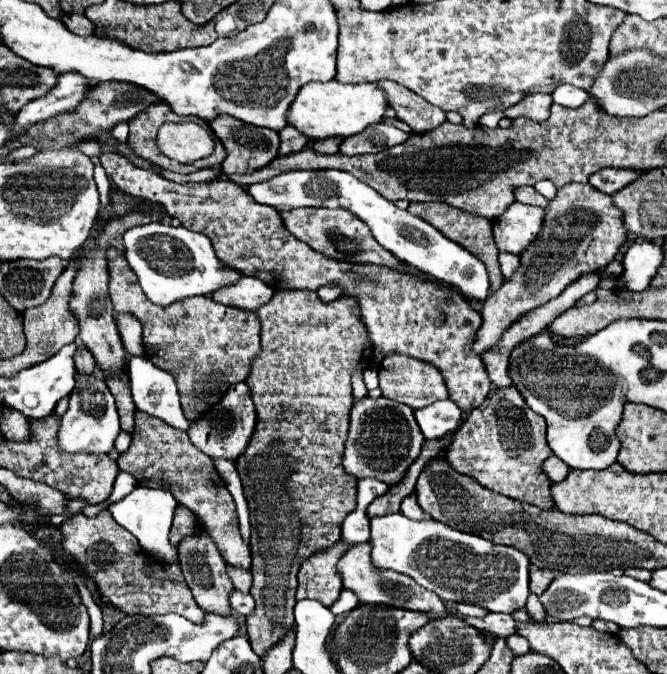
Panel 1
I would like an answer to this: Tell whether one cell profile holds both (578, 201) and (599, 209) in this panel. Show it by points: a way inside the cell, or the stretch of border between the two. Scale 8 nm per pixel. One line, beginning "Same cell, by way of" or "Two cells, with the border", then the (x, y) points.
Same cell, by way of (589, 203)

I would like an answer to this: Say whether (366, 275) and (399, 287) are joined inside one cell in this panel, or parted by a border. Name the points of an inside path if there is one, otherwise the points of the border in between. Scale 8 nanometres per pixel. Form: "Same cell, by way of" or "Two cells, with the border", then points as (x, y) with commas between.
Same cell, by way of (383, 279)

